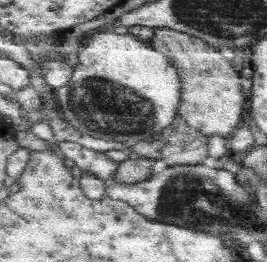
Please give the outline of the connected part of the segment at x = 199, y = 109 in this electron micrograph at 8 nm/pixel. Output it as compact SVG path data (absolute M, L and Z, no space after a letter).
M157 28L157 35L151 44L165 55L172 58L172 64L180 71L184 82L184 101L181 104L180 116L207 136L223 134L230 138L247 120L245 104L248 93L243 90L241 74L233 68L231 57L223 56L225 50L213 48L201 38L178 32L169 28Z

